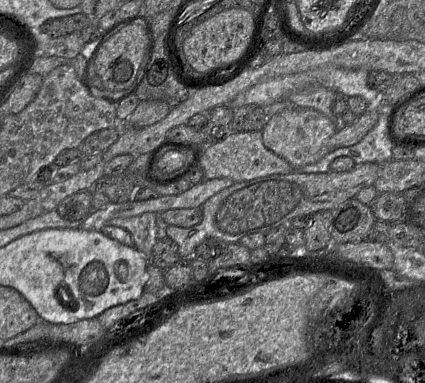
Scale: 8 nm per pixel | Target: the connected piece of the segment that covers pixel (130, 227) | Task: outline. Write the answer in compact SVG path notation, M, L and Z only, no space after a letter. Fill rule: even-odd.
M145 212L127 218L114 218L109 221L109 225L121 227L130 232L134 240L134 247L143 252L151 263L152 250L158 241L156 218L156 213Z

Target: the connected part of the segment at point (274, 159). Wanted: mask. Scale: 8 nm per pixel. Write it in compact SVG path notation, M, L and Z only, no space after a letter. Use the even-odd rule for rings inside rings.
M261 130L232 131L218 142L203 146L199 165L204 173L204 179L225 177L234 182L241 182L270 175L285 175L294 171L286 160L264 146Z

